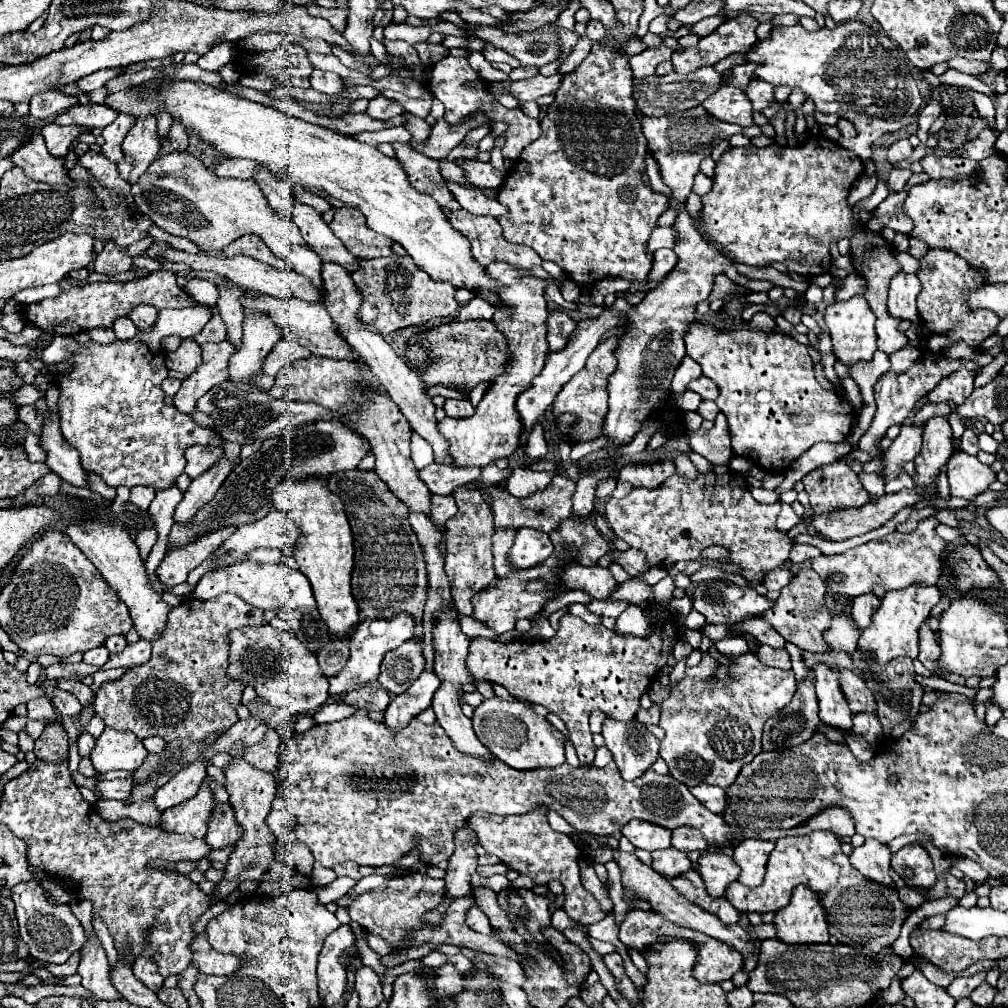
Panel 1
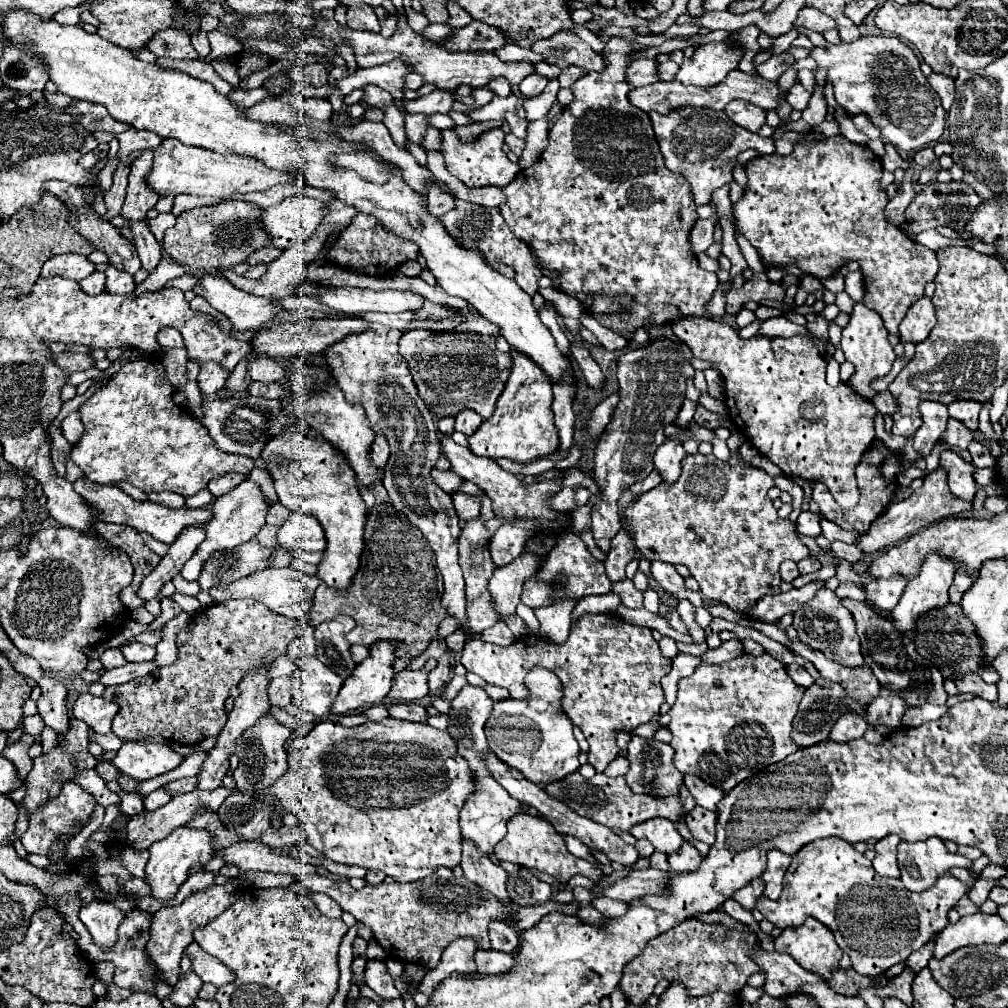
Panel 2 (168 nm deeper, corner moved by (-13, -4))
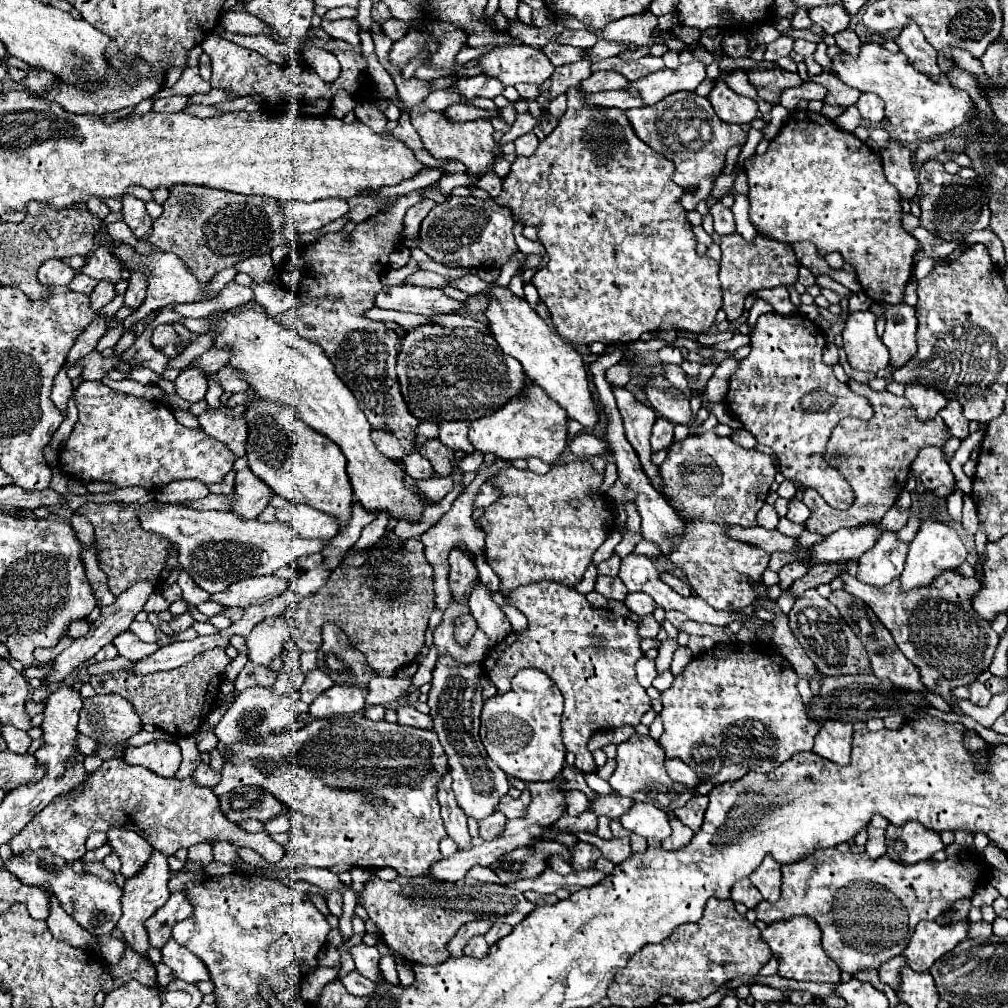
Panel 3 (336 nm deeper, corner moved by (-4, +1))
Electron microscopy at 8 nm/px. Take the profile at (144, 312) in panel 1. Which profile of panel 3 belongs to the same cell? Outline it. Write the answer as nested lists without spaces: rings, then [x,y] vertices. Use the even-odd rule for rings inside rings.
[[[157,325],[153,329],[151,343],[155,349],[165,353],[165,357],[169,357],[169,359],[173,359],[181,353],[181,337],[173,329],[173,325]]]

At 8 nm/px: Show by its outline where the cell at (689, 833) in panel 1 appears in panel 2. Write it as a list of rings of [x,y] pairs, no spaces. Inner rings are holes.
[[[696,806],[690,812],[690,822],[686,822],[686,824],[688,824],[690,834],[696,840],[706,842],[708,846],[712,846],[716,842],[716,814],[714,812]]]

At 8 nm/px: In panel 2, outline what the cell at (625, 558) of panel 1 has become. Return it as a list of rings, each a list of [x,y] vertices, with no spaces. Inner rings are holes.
[[[652,562],[652,578],[668,592],[672,592],[678,600],[682,598],[688,598],[694,608],[700,608],[703,606],[702,596],[700,592],[690,592],[684,588],[684,578],[676,572],[674,566],[666,564],[666,562]]]

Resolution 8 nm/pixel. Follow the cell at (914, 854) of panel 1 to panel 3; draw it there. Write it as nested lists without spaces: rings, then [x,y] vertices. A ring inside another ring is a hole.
[[[919,821],[887,827],[887,855],[905,865],[925,861],[939,849],[945,849],[939,833],[923,827]]]

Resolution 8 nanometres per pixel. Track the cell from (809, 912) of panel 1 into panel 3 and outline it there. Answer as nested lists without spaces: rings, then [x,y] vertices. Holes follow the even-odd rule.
[[[791,917],[771,923],[763,931],[763,941],[771,947],[773,955],[779,961],[777,975],[795,981],[813,981],[813,983],[839,983],[839,967],[825,955],[821,947],[821,931],[817,931],[817,923],[809,917]]]

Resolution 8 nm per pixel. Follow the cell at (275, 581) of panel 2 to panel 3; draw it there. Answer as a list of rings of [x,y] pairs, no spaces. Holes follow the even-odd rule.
[[[277,575],[269,577],[249,577],[245,581],[233,583],[223,593],[211,595],[211,601],[217,601],[227,607],[249,607],[249,605],[263,605],[279,595],[283,595],[289,587],[289,579],[281,579]]]

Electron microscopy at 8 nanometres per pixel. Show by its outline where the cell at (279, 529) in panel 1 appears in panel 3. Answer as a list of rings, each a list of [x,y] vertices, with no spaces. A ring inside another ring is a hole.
[[[297,505],[297,517],[291,521],[291,525],[305,539],[333,539],[341,529],[337,517],[309,505]]]

